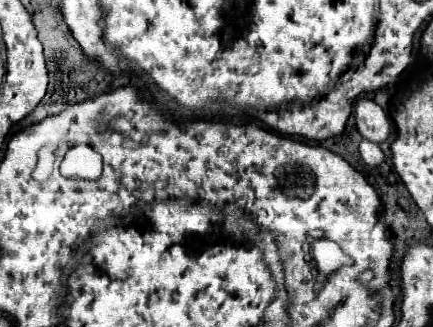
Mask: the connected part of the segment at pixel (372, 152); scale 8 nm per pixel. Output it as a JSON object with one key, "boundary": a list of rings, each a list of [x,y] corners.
{"boundary":[[[364,139],[364,141],[360,143],[360,155],[362,155],[364,163],[370,165],[370,167],[376,167],[376,165],[380,165],[380,163],[384,161],[384,153],[382,153],[382,149],[378,147],[378,143],[372,143],[372,141],[368,141],[368,139]]]}

